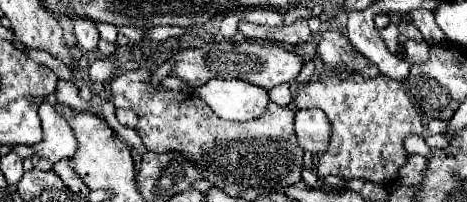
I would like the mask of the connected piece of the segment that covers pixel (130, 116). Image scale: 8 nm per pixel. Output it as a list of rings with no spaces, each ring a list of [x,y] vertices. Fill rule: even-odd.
[[[117,109],[117,119],[125,127],[137,127],[137,113],[129,109]]]

